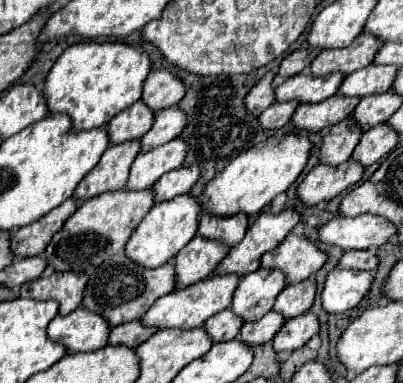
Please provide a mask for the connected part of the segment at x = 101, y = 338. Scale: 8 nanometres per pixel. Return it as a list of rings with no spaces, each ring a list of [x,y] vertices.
[[[77,307],[69,315],[57,315],[49,323],[49,337],[63,343],[69,353],[97,351],[109,343],[109,333],[109,323],[101,315],[85,311],[85,307]]]

